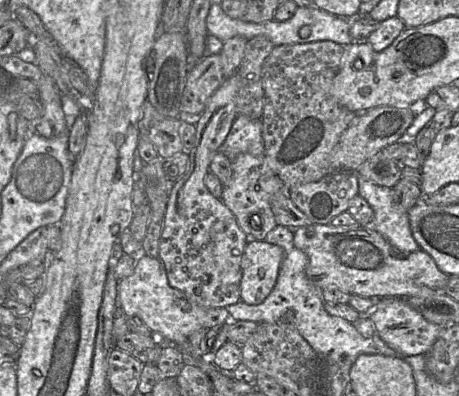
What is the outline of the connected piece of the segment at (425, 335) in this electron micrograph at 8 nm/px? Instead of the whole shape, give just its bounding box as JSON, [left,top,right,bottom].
[368,298,443,356]

